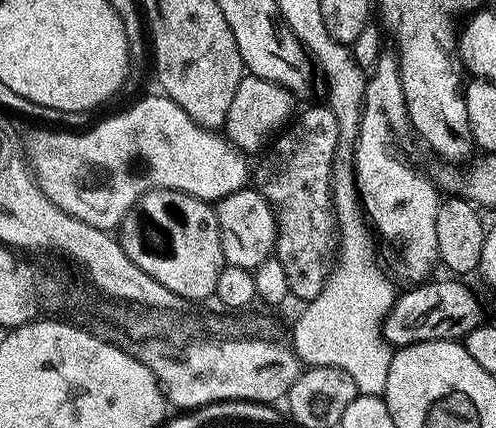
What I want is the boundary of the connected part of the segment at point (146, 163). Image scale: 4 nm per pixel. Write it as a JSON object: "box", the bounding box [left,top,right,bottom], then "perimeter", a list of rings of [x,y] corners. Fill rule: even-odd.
{"box":[26,94,250,230],"perimeter":[[[155,94],[156,96],[144,96],[137,102],[133,108],[128,108],[125,112],[120,112],[117,116],[108,116],[105,120],[100,120],[93,126],[89,132],[36,132],[26,144],[26,151],[30,157],[33,173],[36,181],[40,184],[40,188],[50,198],[50,202],[54,202],[54,206],[58,206],[62,210],[66,210],[66,214],[70,214],[74,218],[78,218],[82,222],[86,222],[95,228],[107,228],[109,230],[119,229],[120,223],[124,221],[124,216],[129,212],[140,199],[148,192],[153,192],[159,188],[166,190],[174,190],[175,192],[185,192],[199,200],[215,202],[221,200],[226,194],[230,194],[234,190],[245,187],[250,180],[250,164],[246,159],[245,153],[232,144],[232,141],[224,134],[211,128],[205,128],[203,124],[196,124],[194,118],[190,118],[190,114],[186,114],[186,110],[182,110],[182,106],[178,106],[178,102],[174,102],[169,96],[163,94]]]}

